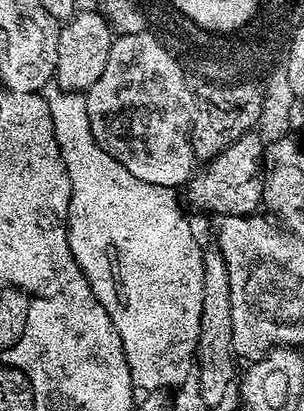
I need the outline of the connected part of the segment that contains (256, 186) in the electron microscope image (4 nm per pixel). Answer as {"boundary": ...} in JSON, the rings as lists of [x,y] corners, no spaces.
{"boundary":[[[250,129],[242,137],[229,143],[213,159],[205,162],[192,175],[186,191],[192,194],[193,201],[202,210],[213,211],[216,217],[253,214],[264,202],[262,160],[265,146],[265,140]]]}

